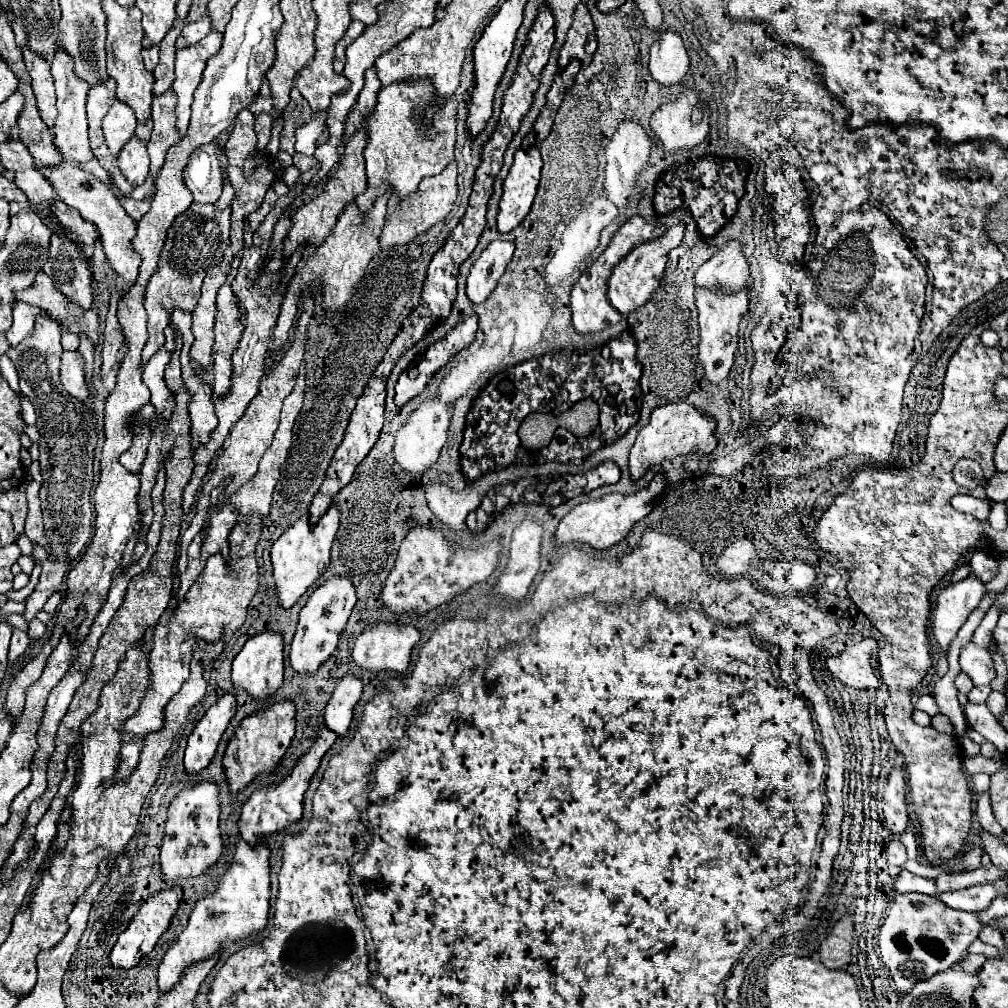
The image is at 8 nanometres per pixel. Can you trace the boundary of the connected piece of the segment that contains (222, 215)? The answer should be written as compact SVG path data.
M193 204L187 212L179 214L177 220L173 220L161 250L157 272L151 276L145 292L149 338L143 348L143 362L147 362L159 346L163 346L163 330L169 324L171 308L187 308L193 312L203 278L223 260L223 252L229 246L229 216L229 208L227 212L215 212L215 206L211 204Z

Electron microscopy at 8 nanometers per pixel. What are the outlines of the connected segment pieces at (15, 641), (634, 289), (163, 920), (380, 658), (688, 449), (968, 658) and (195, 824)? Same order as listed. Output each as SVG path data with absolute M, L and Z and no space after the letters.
M13 628L13 636L11 636L11 646L9 646L9 662L13 664L29 646L29 636L27 632Z
M677 224L677 226L671 226L661 238L653 238L649 242L641 242L637 244L613 270L611 270L611 276L609 276L609 290L607 290L607 296L609 296L609 302L621 312L621 314L629 314L637 308L643 306L643 302L651 300L653 292L659 288L659 282L663 278L663 272L665 272L665 262L667 262L667 254L671 248L679 246L681 244L681 238L683 238L683 230L685 230L685 224Z
M173 886L173 888L167 888L167 890L155 892L153 896L149 896L141 904L139 912L131 918L127 930L119 934L119 940L117 940L117 944L111 950L111 962L113 962L115 968L133 968L135 964L139 964L139 960L143 956L147 956L153 950L153 946L157 944L159 936L169 928L169 920L175 914L181 898L183 898L181 886Z
M375 622L355 638L353 660L359 668L367 668L371 672L405 672L409 666L411 648L417 640L419 630L411 624Z
M681 402L681 404L665 404L651 412L651 422L639 432L635 446L631 448L629 456L629 472L631 478L641 478L651 466L661 464L663 460L673 460L679 454L693 454L693 452L713 452L717 446L715 438L717 422L715 418L705 416L695 406Z
M973 642L965 644L959 662L961 662L963 672L967 672L967 676L973 680L975 686L991 684L991 680L995 678L995 666L993 666L991 652L983 646L977 646Z
M197 782L181 790L167 808L165 836L161 846L161 868L167 880L201 876L219 860L219 856L219 786L215 782Z

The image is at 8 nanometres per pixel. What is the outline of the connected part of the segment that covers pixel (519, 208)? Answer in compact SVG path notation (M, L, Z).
M531 146L527 150L519 148L515 152L513 166L503 182L503 196L497 214L499 232L505 234L513 230L529 214L533 198L537 194L541 166L543 162L537 146Z

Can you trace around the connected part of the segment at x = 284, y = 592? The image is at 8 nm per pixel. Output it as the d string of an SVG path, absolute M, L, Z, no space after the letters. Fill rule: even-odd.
M331 504L317 524L309 522L309 514L303 514L281 534L279 540L275 540L271 548L271 562L281 606L285 608L293 606L307 592L307 588L325 572L325 568L329 566L329 550L337 530L339 530L339 508Z

